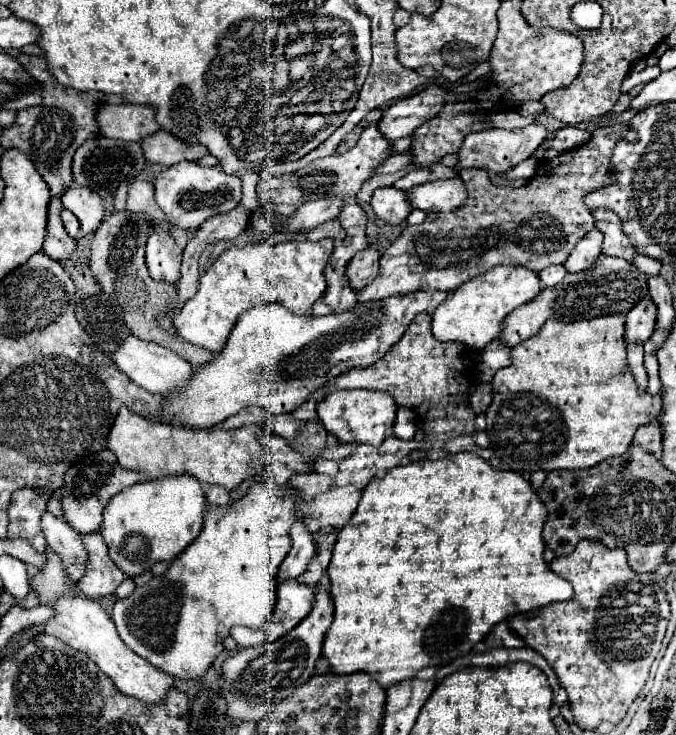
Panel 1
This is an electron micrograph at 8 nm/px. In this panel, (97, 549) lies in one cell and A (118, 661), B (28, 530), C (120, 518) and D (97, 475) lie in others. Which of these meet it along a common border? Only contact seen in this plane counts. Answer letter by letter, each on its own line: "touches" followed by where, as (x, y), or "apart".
A: touches (89, 598)
B: apart
C: touches (109, 555)
D: touches (90, 532)

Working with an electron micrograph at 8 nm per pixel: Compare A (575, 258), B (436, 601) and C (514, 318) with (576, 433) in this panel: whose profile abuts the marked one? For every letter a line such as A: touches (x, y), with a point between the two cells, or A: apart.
A: apart
B: touches (515, 470)
C: touches (567, 322)

